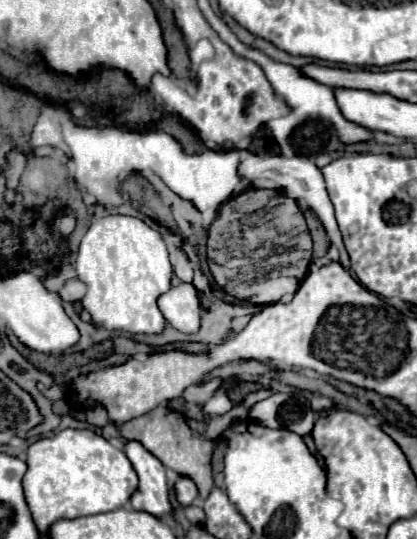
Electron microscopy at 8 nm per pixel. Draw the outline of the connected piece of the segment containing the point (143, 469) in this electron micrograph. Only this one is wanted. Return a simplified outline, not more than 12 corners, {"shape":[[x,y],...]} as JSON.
{"shape":[[127,441],[125,455],[139,477],[131,507],[155,517],[169,513],[163,465]]}

